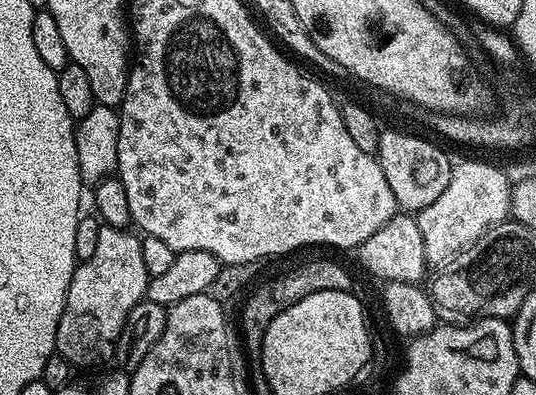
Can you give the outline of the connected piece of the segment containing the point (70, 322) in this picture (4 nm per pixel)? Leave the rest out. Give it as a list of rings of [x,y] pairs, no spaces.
[[[102,224],[91,259],[80,262],[73,270],[55,346],[56,352],[67,359],[70,366],[89,369],[104,361],[112,362],[121,328],[125,326],[131,307],[146,300],[150,275],[143,263],[141,237],[129,231],[120,225]]]

